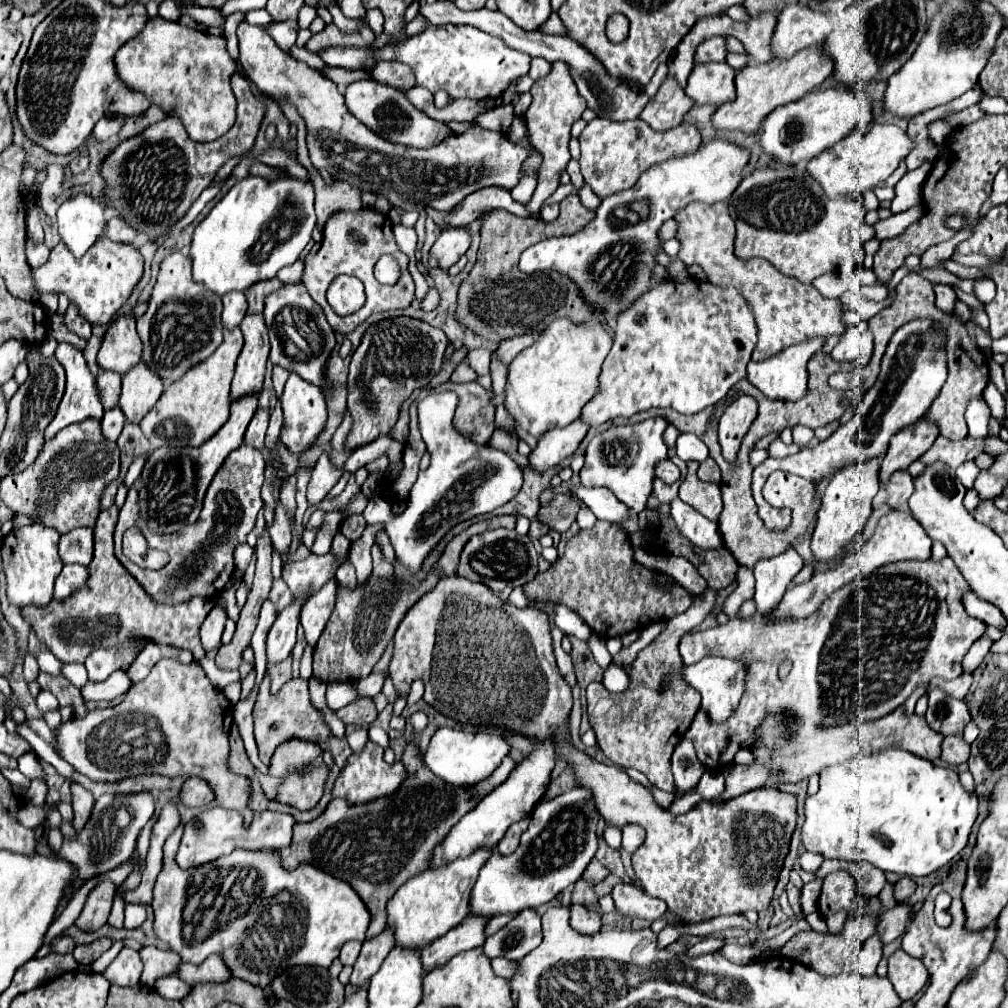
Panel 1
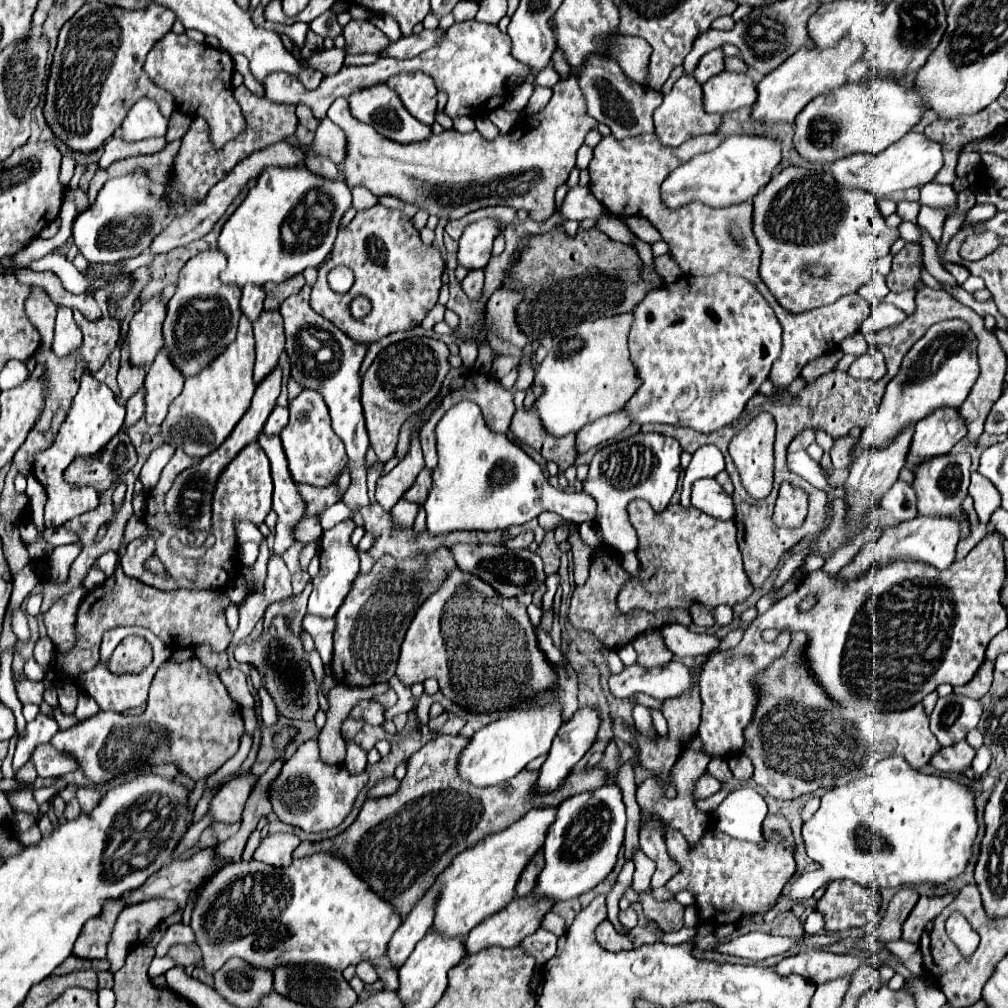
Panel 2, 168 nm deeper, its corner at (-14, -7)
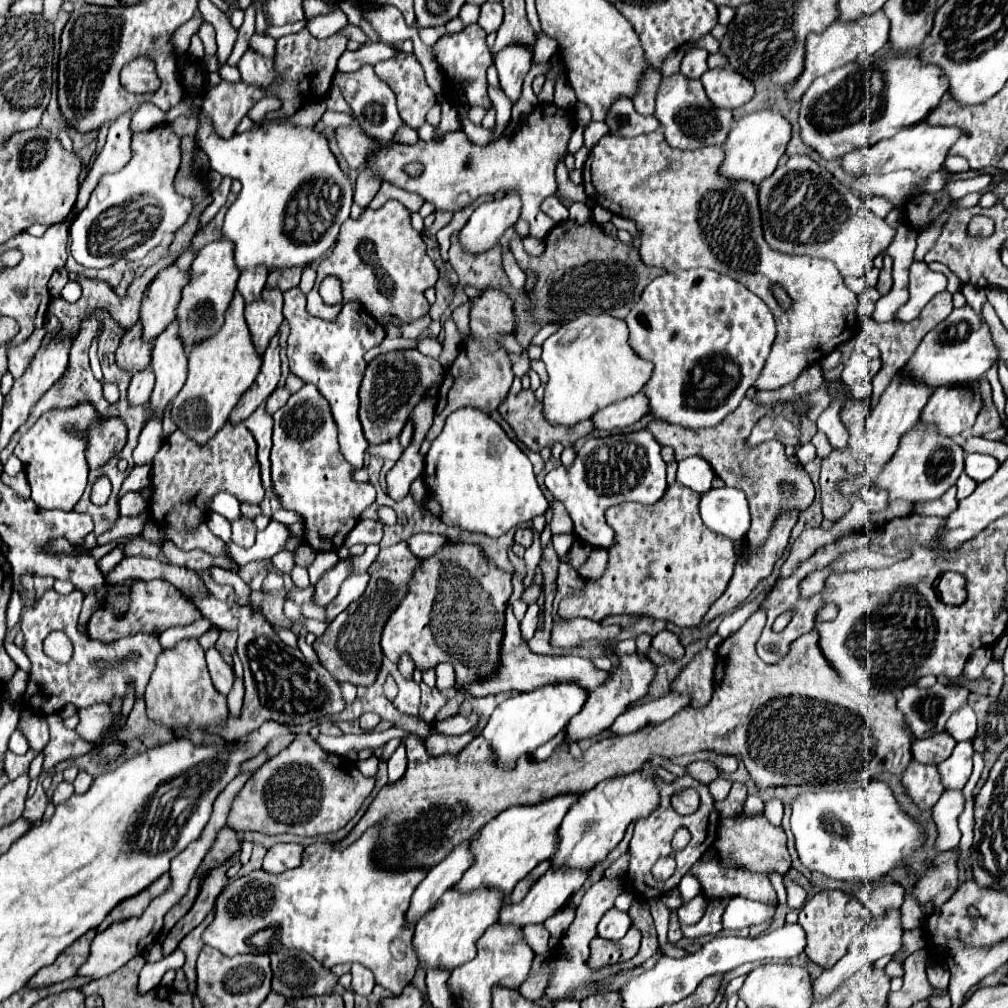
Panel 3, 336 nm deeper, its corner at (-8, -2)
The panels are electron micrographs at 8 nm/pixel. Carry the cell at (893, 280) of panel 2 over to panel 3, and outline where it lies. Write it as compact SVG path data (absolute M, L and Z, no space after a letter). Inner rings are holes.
M885 256L885 264L881 268L881 274L879 274L879 284L877 284L877 290L881 294L887 294L893 286L893 278L891 278L891 266L893 266L893 260L889 256Z

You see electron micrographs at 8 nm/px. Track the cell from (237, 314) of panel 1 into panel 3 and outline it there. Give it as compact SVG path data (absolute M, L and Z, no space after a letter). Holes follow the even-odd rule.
M263 266L255 268L255 270L241 272L239 282L237 282L237 290L241 292L245 304L251 304L253 300L257 300L257 296L261 296L265 280L267 280L267 270Z

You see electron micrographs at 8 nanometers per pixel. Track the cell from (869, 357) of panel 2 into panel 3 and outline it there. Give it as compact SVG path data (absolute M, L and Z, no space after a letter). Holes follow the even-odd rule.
M857 350L847 362L841 372L841 380L847 384L851 396L857 400L869 400L871 394L871 380L881 368L881 358L869 358L863 350Z

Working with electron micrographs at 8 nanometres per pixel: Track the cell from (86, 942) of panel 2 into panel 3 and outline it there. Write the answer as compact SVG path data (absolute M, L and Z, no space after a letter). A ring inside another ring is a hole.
M97 928L85 932L85 936L77 938L69 948L65 948L65 952L61 952L61 956L51 964L41 968L41 972L37 972L29 984L31 986L49 986L67 978L73 978L77 974L77 968L81 968L81 964L89 958L89 946L91 940L95 938Z

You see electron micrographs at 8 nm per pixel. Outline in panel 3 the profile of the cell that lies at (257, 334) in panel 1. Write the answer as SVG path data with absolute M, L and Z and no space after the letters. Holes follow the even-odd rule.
M277 288L263 290L259 300L245 306L245 320L251 332L255 352L259 356L265 352L269 340L277 334L283 322L281 308L283 308L283 296Z

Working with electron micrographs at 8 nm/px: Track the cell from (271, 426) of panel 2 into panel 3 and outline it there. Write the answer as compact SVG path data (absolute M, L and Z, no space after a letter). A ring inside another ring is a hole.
M277 388L277 390L267 398L267 402L265 402L265 410L267 410L269 414L275 414L281 406L287 404L287 400L289 400L289 392L287 392L285 388Z

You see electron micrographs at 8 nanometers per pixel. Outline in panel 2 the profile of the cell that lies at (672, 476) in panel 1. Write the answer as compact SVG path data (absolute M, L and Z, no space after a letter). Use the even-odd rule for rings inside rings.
M703 479L693 485L691 505L719 521L733 521L737 515L733 497L727 495L715 479Z

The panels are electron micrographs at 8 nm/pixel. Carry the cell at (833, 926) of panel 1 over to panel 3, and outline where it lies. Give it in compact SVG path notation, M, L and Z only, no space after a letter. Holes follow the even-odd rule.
M821 890L811 900L807 900L799 912L799 924L807 932L807 956L821 964L823 968L829 968L835 964L845 952L849 942L855 936L855 928L861 928L871 918L869 910L851 894L845 894L841 890Z

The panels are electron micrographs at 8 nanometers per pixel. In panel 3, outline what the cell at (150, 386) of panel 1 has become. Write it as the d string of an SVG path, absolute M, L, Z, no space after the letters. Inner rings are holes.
M171 322L153 342L151 368L155 372L155 388L149 410L161 412L177 396L187 378L187 356L177 338L177 322Z

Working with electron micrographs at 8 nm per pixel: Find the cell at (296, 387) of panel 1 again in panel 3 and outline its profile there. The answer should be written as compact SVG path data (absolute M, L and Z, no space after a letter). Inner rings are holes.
M305 384L299 392L291 394L289 402L273 414L273 420L271 478L283 508L295 510L305 518L305 542L313 550L339 550L345 536L359 520L359 514L375 502L375 488L371 484L357 484L351 480L353 466L339 450L337 426L333 422L329 402L313 384Z

